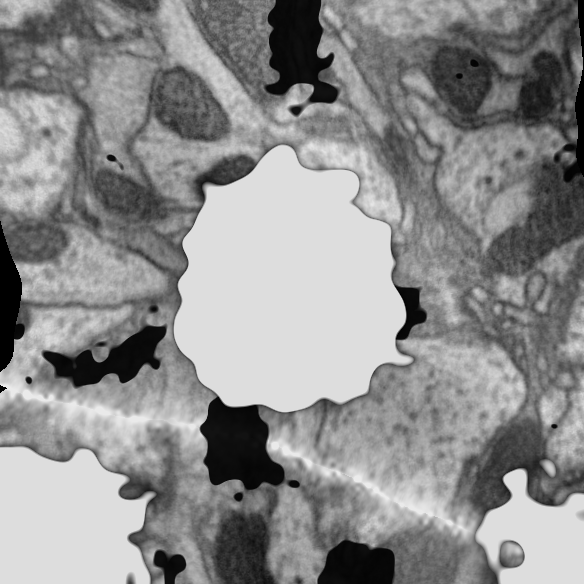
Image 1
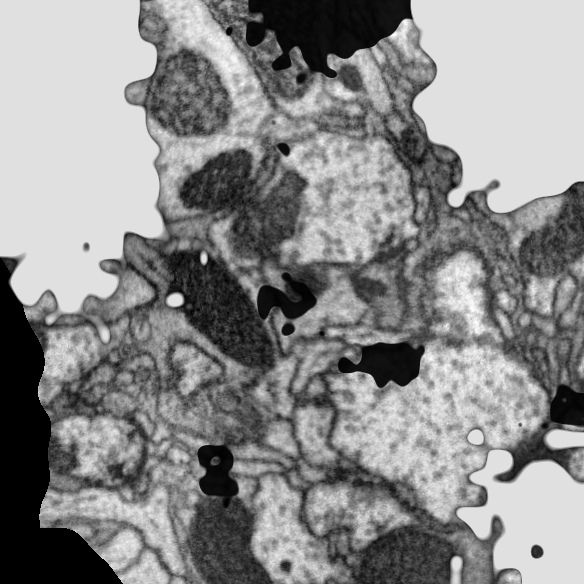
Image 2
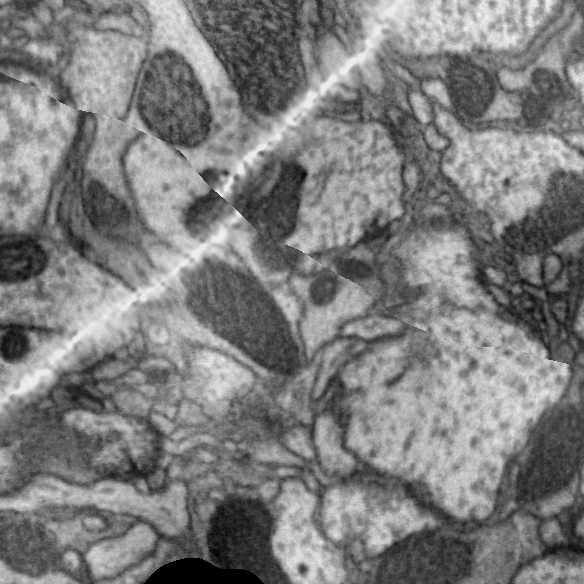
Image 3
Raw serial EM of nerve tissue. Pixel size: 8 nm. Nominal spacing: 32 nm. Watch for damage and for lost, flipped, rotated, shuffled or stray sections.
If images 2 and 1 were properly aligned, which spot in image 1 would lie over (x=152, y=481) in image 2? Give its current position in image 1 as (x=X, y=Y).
(x=176, y=493)

